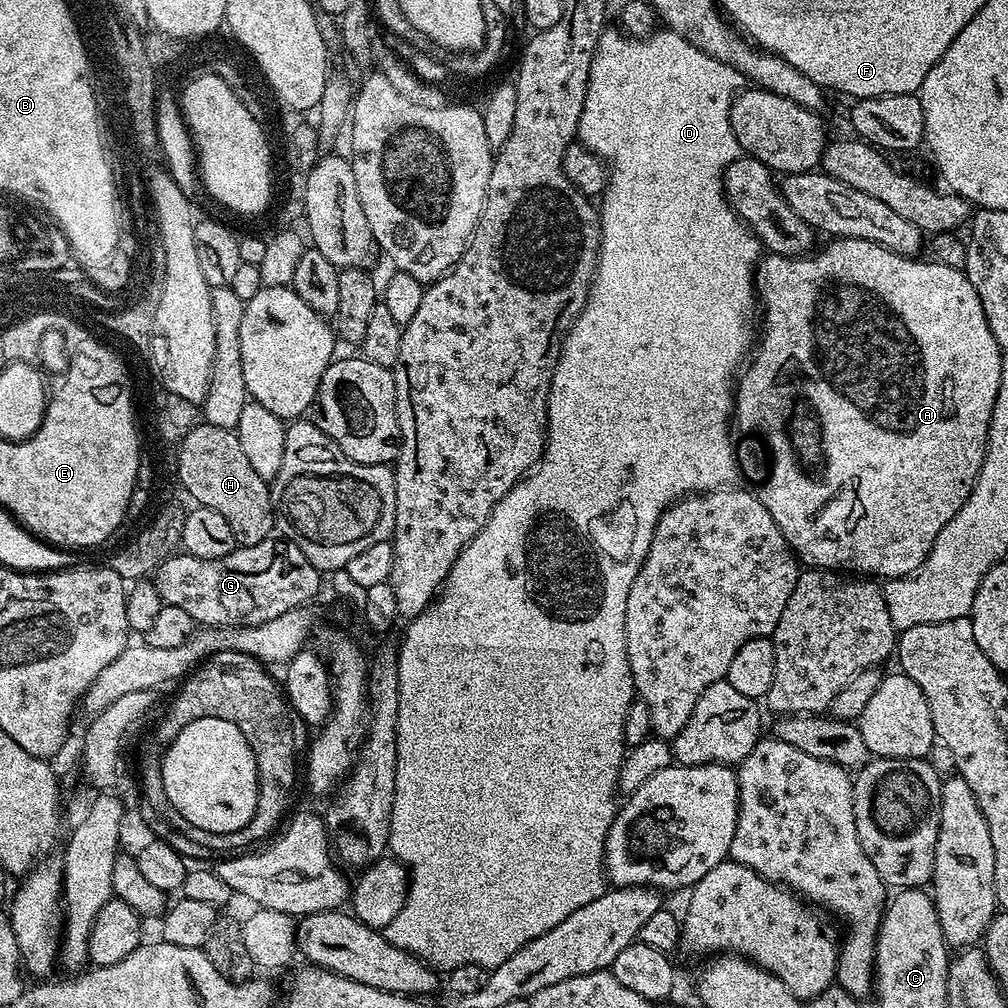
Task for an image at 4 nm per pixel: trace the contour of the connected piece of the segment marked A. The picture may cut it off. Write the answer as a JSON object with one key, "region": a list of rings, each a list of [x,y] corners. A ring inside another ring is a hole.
{"region":[[[832,238],[827,243],[825,248],[817,247],[807,254],[790,256],[768,254],[757,264],[754,283],[759,303],[762,305],[762,316],[764,312],[764,329],[761,332],[759,329],[758,332],[756,357],[754,357],[754,352],[751,359],[743,365],[738,376],[738,383],[734,388],[734,424],[735,427],[740,427],[740,432],[746,439],[761,440],[764,443],[760,448],[762,455],[768,456],[772,452],[772,465],[768,468],[768,476],[764,476],[760,480],[758,495],[762,506],[766,506],[766,510],[770,510],[770,518],[774,518],[774,522],[778,522],[778,530],[782,530],[786,542],[792,547],[792,551],[801,565],[807,566],[809,569],[843,570],[845,573],[859,574],[864,578],[884,576],[885,581],[896,580],[900,576],[911,576],[913,572],[920,569],[922,562],[930,554],[942,526],[946,526],[946,522],[950,522],[950,518],[954,518],[954,514],[958,514],[958,510],[967,502],[968,496],[972,493],[972,488],[975,486],[978,474],[984,465],[984,456],[988,453],[988,427],[990,426],[990,418],[994,414],[994,402],[998,398],[1000,379],[1002,378],[1002,362],[1005,357],[1002,355],[1001,346],[994,338],[994,334],[990,334],[990,326],[986,322],[986,314],[982,310],[982,302],[978,298],[974,286],[970,286],[967,276],[961,269],[951,268],[945,264],[933,262],[931,259],[928,261],[924,260],[925,258],[899,256],[897,252],[891,252],[888,248],[878,246],[878,242],[870,242],[862,238]]]}

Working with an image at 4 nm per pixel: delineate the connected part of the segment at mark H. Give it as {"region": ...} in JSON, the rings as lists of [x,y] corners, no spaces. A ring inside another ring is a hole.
{"region":[[[200,422],[179,441],[178,448],[180,453],[176,456],[176,476],[180,479],[181,486],[196,499],[195,503],[199,507],[218,511],[226,518],[237,545],[254,546],[273,535],[276,514],[272,511],[272,489],[269,481],[263,480],[255,472],[254,466],[250,466],[250,461],[246,459],[246,453],[243,452],[233,429]]]}

